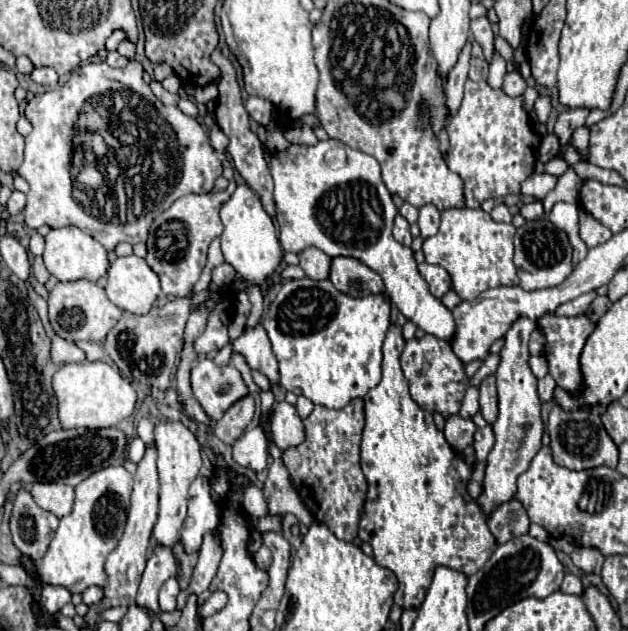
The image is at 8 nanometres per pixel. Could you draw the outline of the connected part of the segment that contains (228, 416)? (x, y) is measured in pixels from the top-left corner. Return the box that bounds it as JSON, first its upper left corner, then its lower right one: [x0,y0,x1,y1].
[216,395,254,445]

